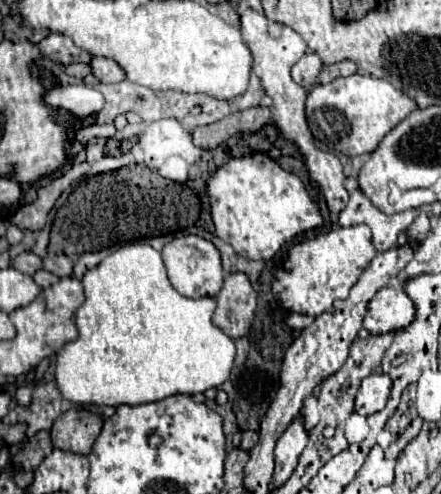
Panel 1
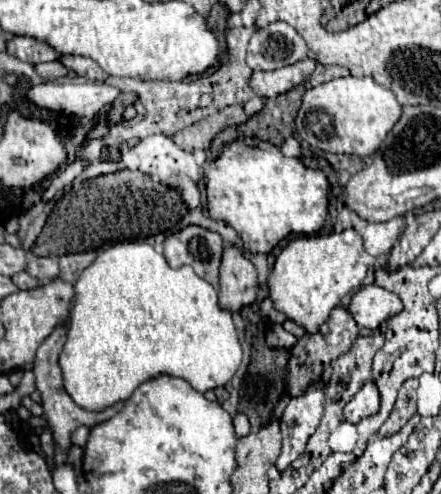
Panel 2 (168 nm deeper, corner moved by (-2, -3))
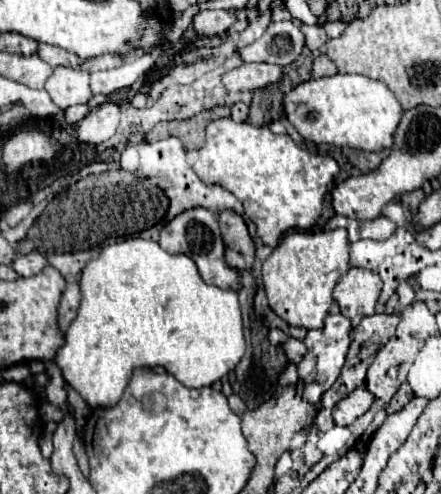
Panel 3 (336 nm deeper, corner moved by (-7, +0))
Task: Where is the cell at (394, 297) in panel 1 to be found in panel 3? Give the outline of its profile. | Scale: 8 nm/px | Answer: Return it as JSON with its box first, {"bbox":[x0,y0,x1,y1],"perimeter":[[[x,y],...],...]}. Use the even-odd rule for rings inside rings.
{"bbox":[334,269,382,319],"perimeter":[[[350,269],[336,285],[334,297],[340,305],[340,311],[344,317],[352,319],[354,315],[360,315],[360,311],[370,317],[376,313],[376,303],[382,291],[382,281],[374,271],[368,269]]]}

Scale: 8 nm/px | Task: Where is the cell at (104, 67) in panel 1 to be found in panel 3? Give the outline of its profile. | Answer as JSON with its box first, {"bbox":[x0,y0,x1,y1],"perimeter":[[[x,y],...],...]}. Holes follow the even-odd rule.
{"bbox":[38,43,84,69],"perimeter":[[[40,43],[40,45],[38,45],[38,55],[40,55],[46,63],[50,63],[52,67],[62,65],[62,67],[78,69],[78,67],[84,63],[84,59],[80,59],[78,55],[68,53],[68,51],[64,51],[64,49],[60,49],[60,47],[54,47],[54,45],[46,45],[46,43]]]}

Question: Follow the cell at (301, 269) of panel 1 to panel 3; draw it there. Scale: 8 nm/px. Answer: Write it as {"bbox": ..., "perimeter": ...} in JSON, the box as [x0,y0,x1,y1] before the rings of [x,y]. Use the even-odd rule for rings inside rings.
{"bbox":[262,229,352,329],"perimeter":[[[346,229],[318,233],[290,233],[272,251],[262,265],[262,279],[272,311],[288,321],[288,325],[304,329],[320,329],[324,317],[334,303],[334,285],[352,269],[350,241]]]}

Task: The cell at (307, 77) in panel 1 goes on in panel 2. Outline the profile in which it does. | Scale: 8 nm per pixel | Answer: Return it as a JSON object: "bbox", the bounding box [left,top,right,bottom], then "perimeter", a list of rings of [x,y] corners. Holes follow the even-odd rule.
{"bbox":[249,58,315,98],"perimeter":[[[307,58],[297,64],[283,66],[279,70],[253,72],[249,78],[249,86],[261,98],[275,98],[279,94],[285,94],[293,86],[307,82],[313,70],[315,70],[315,60]]]}

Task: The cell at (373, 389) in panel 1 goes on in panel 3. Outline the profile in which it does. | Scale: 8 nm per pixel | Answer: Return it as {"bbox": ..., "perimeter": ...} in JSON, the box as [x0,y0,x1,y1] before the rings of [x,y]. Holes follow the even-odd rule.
{"bbox":[334,387,374,425],"perimeter":[[[358,387],[354,389],[348,397],[344,397],[336,409],[334,409],[334,421],[336,425],[352,425],[358,417],[362,417],[370,405],[374,403],[374,395],[366,389],[366,387]]]}

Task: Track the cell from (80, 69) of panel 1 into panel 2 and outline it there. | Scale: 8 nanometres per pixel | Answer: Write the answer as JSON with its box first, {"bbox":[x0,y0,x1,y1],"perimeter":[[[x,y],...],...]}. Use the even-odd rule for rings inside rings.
{"bbox":[35,62,69,80],"perimeter":[[[43,62],[43,64],[35,64],[35,72],[47,80],[59,80],[59,78],[65,78],[69,70],[63,68],[63,64],[59,62]]]}

